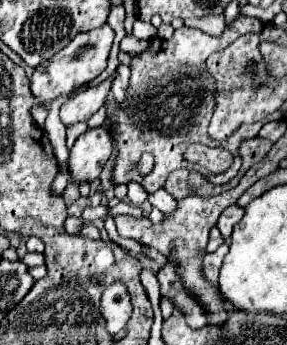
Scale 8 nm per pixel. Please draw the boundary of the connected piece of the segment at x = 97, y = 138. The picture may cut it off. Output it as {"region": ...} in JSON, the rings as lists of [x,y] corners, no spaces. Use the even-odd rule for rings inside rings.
{"region":[[[96,127],[88,129],[84,135],[78,137],[74,147],[70,149],[68,159],[68,171],[70,181],[80,183],[92,183],[102,173],[106,161],[112,155],[112,135],[108,129]]]}

